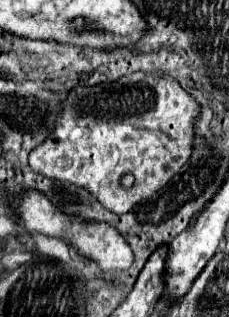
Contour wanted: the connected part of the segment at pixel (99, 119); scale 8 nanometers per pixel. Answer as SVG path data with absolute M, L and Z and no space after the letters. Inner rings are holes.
M138 71L114 83L96 85L92 89L86 87L82 91L74 89L64 101L64 111L58 119L54 135L32 151L30 167L46 177L86 187L112 213L126 213L136 203L148 199L148 195L164 187L188 161L194 139L192 119L196 119L196 99L192 99L192 95L188 95L176 79L168 79L168 75L156 77ZM126 173L136 177L136 193L128 193L128 189L122 187L122 177Z

